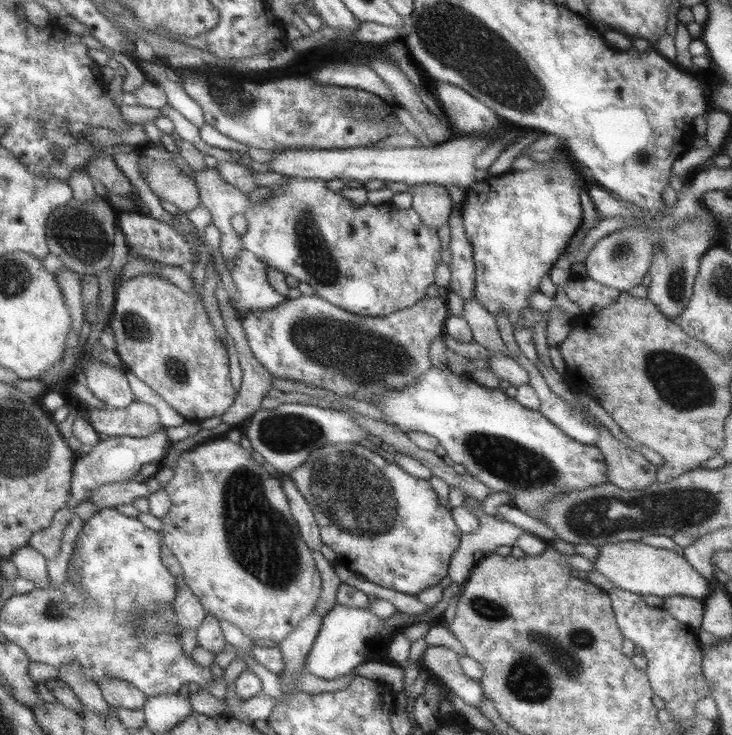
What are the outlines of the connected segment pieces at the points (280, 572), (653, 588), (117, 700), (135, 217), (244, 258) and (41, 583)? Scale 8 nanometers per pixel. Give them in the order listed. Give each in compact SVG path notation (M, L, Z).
M229 439L208 440L197 444L191 450L184 451L177 460L174 471L174 477L164 487L170 496L172 506L168 514L161 518L163 522L161 534L166 546L172 550L183 568L186 586L200 599L207 614L215 616L218 621L228 621L236 625L252 641L268 639L270 642L282 643L294 631L294 628L297 628L300 622L308 618L318 607L317 602L321 593L321 574L316 566L312 551L304 542L298 523L291 513L289 500L282 488L280 478L272 476L265 469L264 464L258 463L249 451L241 447L240 443L234 443Z
M641 540L613 542L599 547L595 569L611 580L618 588L629 590L640 596L654 594L660 598L668 596L687 596L706 600L710 593L710 582L703 577L678 551L658 548Z
M104 678L97 683L104 700L112 708L142 710L146 704L147 697L138 688L134 688L131 682L120 680L120 678Z
M118 211L117 218L119 229L125 234L127 243L132 248L131 252L137 252L139 256L145 256L155 262L163 262L168 266L182 266L189 268L194 262L190 243L180 235L174 227L166 222L147 216L137 211Z
M241 249L234 260L226 263L236 287L238 308L242 308L240 318L250 310L268 310L289 299L276 293L268 281L269 266L249 250Z
M30 545L21 546L9 558L18 569L22 578L34 583L34 588L44 590L51 586L49 577L49 560Z

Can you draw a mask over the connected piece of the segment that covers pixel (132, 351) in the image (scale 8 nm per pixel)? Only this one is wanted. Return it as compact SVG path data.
M134 276L130 280L124 280L121 285L115 290L115 301L113 312L108 326L112 328L114 340L116 340L116 350L119 357L122 359L126 370L134 373L140 380L143 380L151 389L154 389L156 394L159 394L170 406L174 407L182 416L185 416L190 421L202 421L213 416L222 416L235 399L234 387L230 381L230 358L228 357L227 348L223 345L223 340L220 338L219 332L213 327L200 296L197 294L195 283L193 284L192 292L183 292L180 288L162 280L162 278L152 278L151 276Z

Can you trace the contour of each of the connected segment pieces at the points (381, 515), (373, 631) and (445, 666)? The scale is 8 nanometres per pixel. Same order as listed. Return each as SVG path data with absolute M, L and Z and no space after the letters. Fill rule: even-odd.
M345 442L329 444L328 446L313 450L306 459L306 462L302 466L295 468L289 475L313 510L315 519L319 524L323 544L328 545L337 554L336 563L341 564L344 568L348 568L348 570L356 573L356 575L360 575L364 580L378 584L378 586L392 588L398 592L411 595L417 595L425 588L440 583L440 580L447 575L452 555L459 547L463 532L455 523L451 511L438 502L436 492L432 489L429 480L418 479L410 475L408 472L404 471L396 461L381 452L372 452L368 447L359 444L350 444L350 446L348 446Z
M336 603L322 619L320 632L306 659L305 671L326 680L347 676L357 666L366 663L370 650L366 638L380 636L386 638L397 632L397 629L386 625L386 619L374 614L369 606L355 607Z
M430 646L423 653L420 664L428 668L433 677L438 677L443 682L443 685L448 687L460 699L463 699L470 706L480 708L480 703L486 698L484 690L480 682L472 680L472 678L462 672L462 668L460 668L460 656L452 648L448 648L448 646Z

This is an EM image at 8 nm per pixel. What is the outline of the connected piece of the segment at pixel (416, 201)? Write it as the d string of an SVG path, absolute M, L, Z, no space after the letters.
M431 183L413 188L412 209L420 215L422 223L430 229L439 229L449 224L452 198L444 186Z

